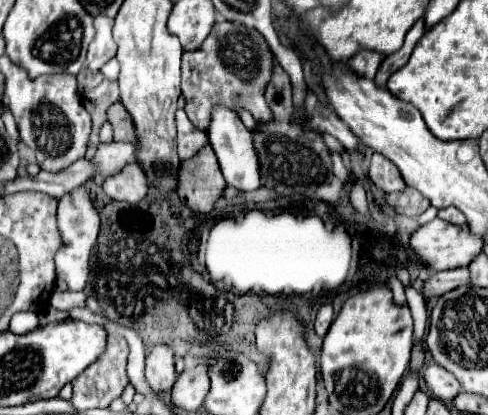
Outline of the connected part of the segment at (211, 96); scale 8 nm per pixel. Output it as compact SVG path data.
M218 21L198 51L182 55L182 95L186 97L186 115L198 129L208 129L210 107L222 103L230 109L244 107L254 119L264 121L270 117L264 101L264 85L272 75L274 57L256 29Z

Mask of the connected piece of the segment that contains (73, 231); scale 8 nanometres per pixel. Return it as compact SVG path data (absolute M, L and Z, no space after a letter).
M84 187L74 189L72 193L66 193L58 201L58 229L62 235L62 247L58 249L54 261L56 261L56 275L58 279L64 279L68 283L70 291L82 291L88 279L90 271L90 249L96 243L98 231L100 231L100 215L92 207L90 197L86 195Z

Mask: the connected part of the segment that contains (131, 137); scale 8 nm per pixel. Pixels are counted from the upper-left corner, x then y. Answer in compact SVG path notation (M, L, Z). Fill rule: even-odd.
M116 101L114 105L110 105L108 109L108 121L114 129L114 141L126 141L126 143L136 143L136 135L134 135L134 125L130 115L126 113L124 105L120 101Z

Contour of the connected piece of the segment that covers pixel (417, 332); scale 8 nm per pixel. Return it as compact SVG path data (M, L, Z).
M406 287L406 299L408 299L408 307L414 317L414 337L422 337L424 327L426 327L426 319L428 319L426 301L414 287Z

